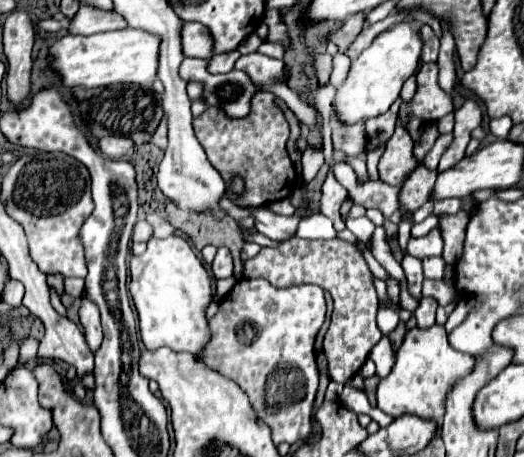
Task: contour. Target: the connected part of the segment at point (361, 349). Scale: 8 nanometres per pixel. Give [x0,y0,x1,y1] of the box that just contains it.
[245,237,383,383]

